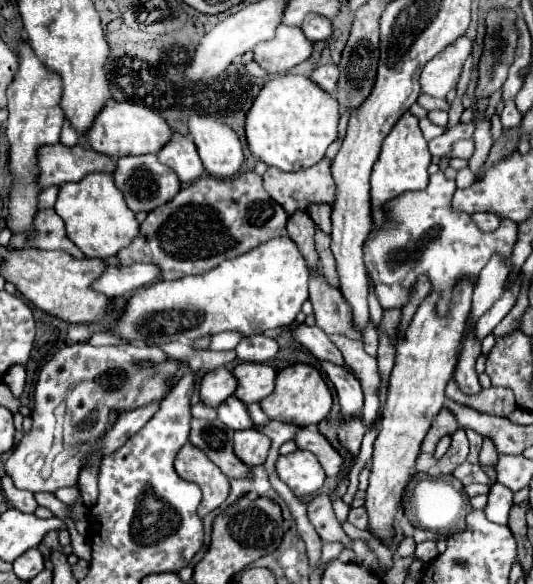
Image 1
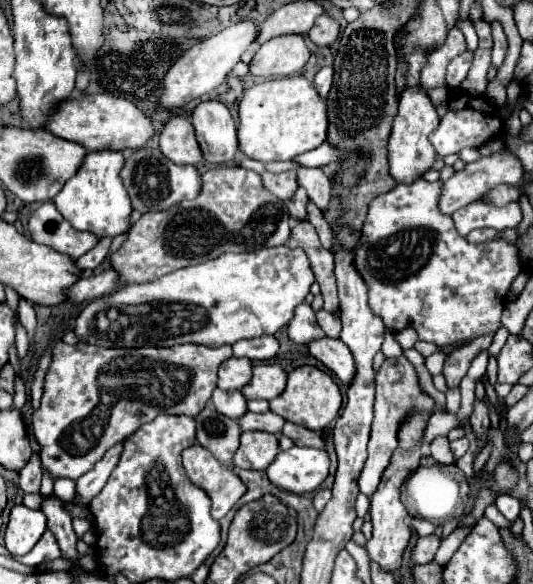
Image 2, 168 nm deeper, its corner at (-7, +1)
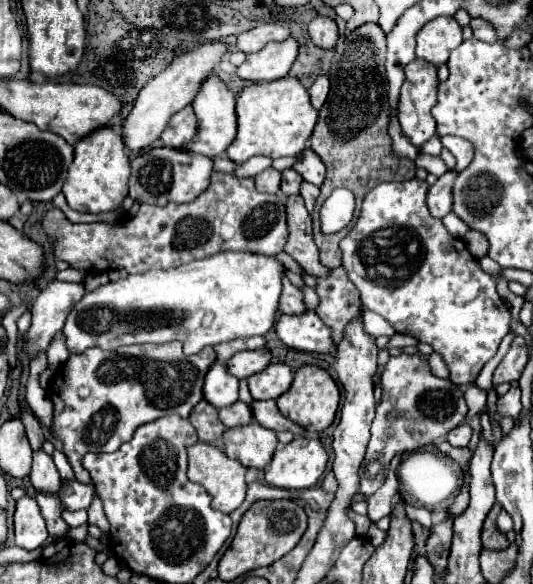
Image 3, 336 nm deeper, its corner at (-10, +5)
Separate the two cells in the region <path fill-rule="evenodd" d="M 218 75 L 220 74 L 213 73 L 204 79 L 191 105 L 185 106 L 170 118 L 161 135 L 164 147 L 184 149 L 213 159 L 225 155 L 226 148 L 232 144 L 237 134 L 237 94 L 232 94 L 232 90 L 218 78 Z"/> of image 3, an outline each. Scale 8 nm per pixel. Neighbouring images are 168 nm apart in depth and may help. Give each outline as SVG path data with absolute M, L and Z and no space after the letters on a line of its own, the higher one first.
M218 73L211 74L210 77L204 79L202 85L194 100L191 102L194 113L198 119L197 132L185 142L183 149L193 153L203 154L208 158L217 158L220 155L225 155L226 148L233 142L233 138L237 134L237 117L235 111L235 101L237 98L236 92L232 94L232 90L218 78Z
M185 106L170 118L169 124L164 128L161 139L164 147L183 149L185 142L197 132L198 119L193 106Z

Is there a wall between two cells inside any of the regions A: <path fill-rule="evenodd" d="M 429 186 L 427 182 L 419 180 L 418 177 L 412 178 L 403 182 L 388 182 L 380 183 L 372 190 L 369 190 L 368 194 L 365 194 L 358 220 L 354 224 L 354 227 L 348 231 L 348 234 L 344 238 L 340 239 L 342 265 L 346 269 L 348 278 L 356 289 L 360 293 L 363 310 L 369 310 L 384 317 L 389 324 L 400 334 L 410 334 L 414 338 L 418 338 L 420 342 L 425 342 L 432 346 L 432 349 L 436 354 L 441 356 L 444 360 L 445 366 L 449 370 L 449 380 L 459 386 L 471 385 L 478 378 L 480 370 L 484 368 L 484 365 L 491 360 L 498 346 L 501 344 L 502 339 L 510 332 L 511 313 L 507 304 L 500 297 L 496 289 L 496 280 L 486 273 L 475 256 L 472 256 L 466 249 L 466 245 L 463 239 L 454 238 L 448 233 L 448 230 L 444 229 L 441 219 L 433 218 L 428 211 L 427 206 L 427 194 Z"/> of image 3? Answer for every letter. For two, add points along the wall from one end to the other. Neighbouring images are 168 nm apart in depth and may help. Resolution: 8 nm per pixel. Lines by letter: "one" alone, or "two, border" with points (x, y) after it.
A: one

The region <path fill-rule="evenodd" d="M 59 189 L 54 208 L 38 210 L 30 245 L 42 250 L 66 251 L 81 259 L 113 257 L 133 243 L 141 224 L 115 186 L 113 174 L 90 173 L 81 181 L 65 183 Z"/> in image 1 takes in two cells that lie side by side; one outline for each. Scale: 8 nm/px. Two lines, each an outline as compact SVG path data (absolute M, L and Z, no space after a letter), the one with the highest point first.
M96 172L86 175L76 183L65 183L59 187L58 198L53 210L56 211L64 222L68 238L81 250L85 258L107 258L115 256L118 251L133 243L135 235L138 235L139 224L135 213L128 208L126 201L118 187L115 186L113 174Z
M53 208L38 210L33 222L35 232L30 245L42 250L66 251L72 257L81 259L81 250L68 238L64 222Z

